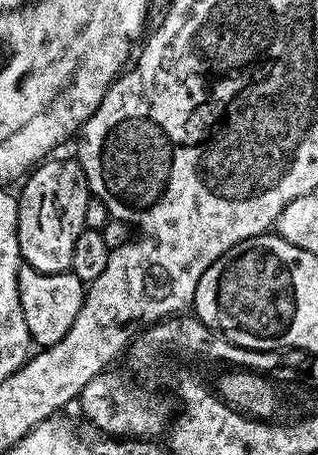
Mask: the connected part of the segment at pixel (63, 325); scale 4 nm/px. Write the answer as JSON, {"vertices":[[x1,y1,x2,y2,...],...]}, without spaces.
{"vertices":[[23,264,17,278,19,297,21,298,21,314,25,314,25,326,29,330,32,341,40,349,52,348,57,342,69,334,69,326,77,318,77,310,81,310,85,295,85,282,77,278,74,272,58,272,49,274,41,270,33,270,33,266]]}

